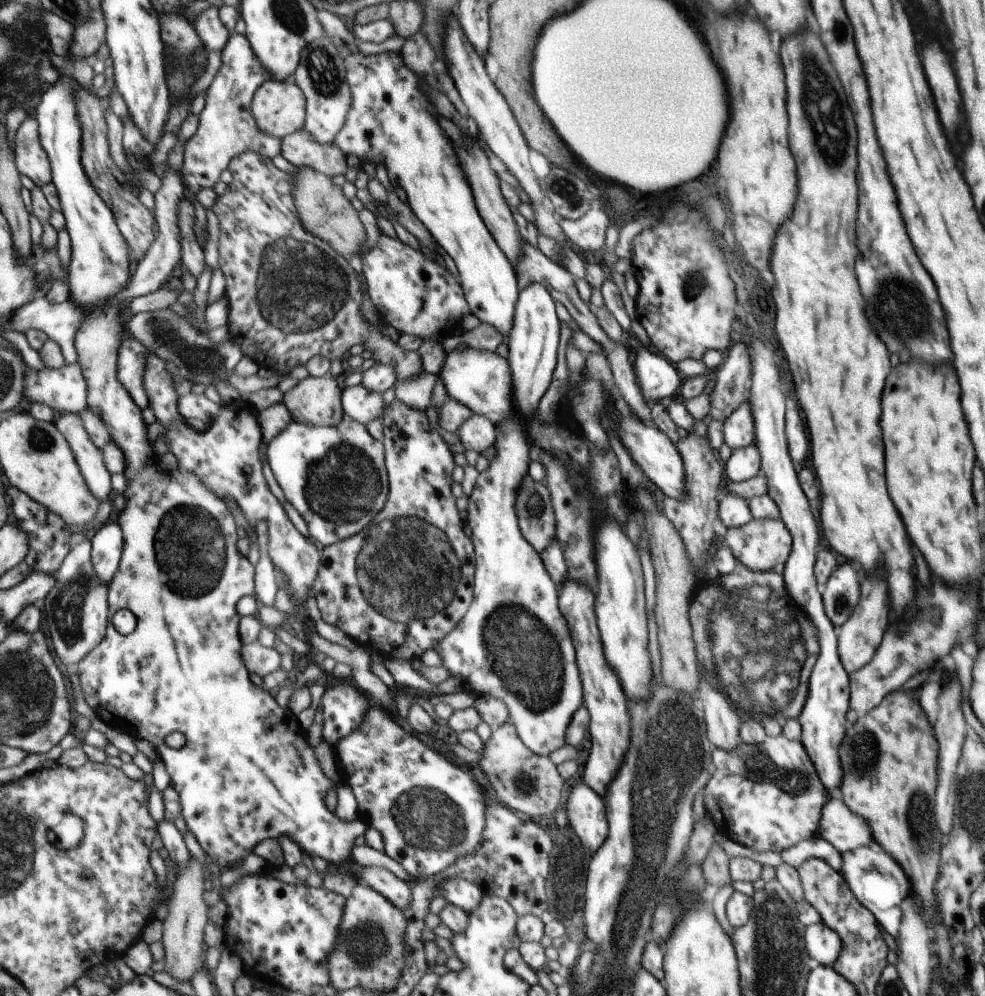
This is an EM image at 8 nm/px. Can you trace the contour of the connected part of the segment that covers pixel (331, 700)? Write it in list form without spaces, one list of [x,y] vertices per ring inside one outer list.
[[[351,684],[328,687],[320,703],[324,712],[324,740],[335,746],[357,730],[369,708],[366,699],[367,696]]]

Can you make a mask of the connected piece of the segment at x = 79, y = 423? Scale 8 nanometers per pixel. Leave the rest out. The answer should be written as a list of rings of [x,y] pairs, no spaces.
[[[59,412],[55,420],[58,429],[67,437],[74,456],[82,468],[86,483],[101,501],[107,501],[111,494],[111,474],[104,461],[104,452],[90,437],[79,413]]]

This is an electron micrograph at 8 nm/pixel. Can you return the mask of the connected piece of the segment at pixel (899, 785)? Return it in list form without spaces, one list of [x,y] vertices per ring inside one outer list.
[[[919,690],[915,692],[889,692],[873,710],[857,717],[847,730],[847,746],[843,746],[843,766],[847,766],[847,786],[840,790],[843,802],[856,815],[863,817],[872,828],[875,845],[879,845],[889,856],[892,856],[905,871],[912,886],[912,897],[922,906],[922,919],[930,930],[932,938],[932,954],[934,966],[941,968],[945,977],[947,964],[951,960],[951,946],[947,942],[947,929],[938,922],[934,910],[932,890],[937,880],[937,864],[941,856],[945,835],[937,832],[933,824],[933,792],[935,784],[939,782],[939,766],[937,756],[937,742],[931,734],[931,726],[925,718],[925,712],[917,704]]]

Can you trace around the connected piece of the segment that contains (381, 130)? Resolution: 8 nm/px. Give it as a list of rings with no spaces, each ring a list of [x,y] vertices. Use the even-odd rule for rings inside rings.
[[[360,51],[345,57],[348,81],[352,92],[352,107],[347,122],[331,143],[338,146],[347,156],[354,154],[362,162],[367,159],[374,166],[382,164],[387,178],[394,187],[400,186],[405,194],[408,207],[432,234],[437,246],[453,260],[459,278],[461,278],[464,299],[468,312],[481,323],[493,325],[503,337],[513,328],[517,298],[517,278],[511,268],[512,263],[498,246],[488,230],[483,218],[476,209],[475,198],[467,178],[461,174],[455,152],[437,124],[437,118],[431,116],[431,106],[419,89],[423,76],[411,71],[403,63],[400,52],[386,52],[365,55]]]

